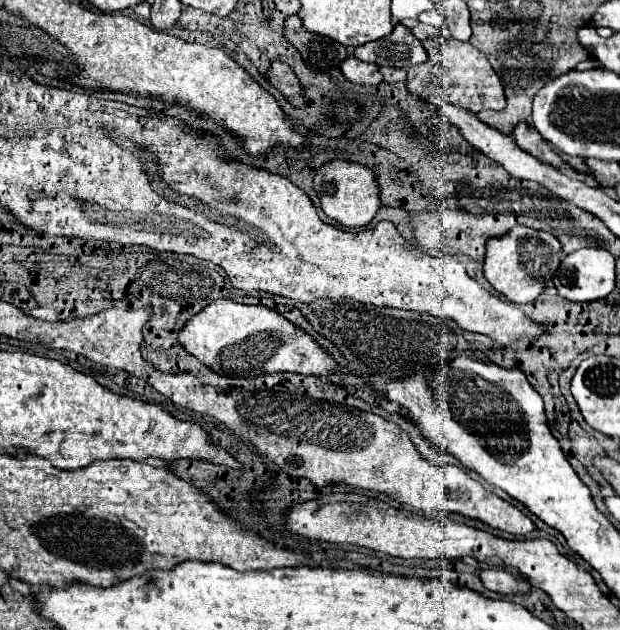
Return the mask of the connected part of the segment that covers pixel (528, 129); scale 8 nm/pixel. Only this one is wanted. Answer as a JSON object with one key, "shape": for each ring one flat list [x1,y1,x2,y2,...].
{"shape":[[519,122,513,130,513,136,515,136,515,142,521,150,527,150,529,154,533,154,535,158,539,158,541,162,547,162,555,168,563,168,565,162,561,160,561,156,553,150,551,144,547,144,539,132,535,132,533,126,529,126,527,122]]}

